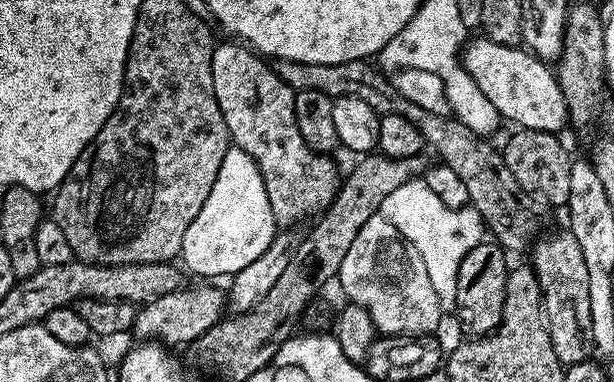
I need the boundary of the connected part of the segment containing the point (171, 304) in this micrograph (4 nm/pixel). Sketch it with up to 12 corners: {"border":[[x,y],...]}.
{"border":[[212,282],[181,286],[135,313],[135,335],[178,348],[227,313]]}

